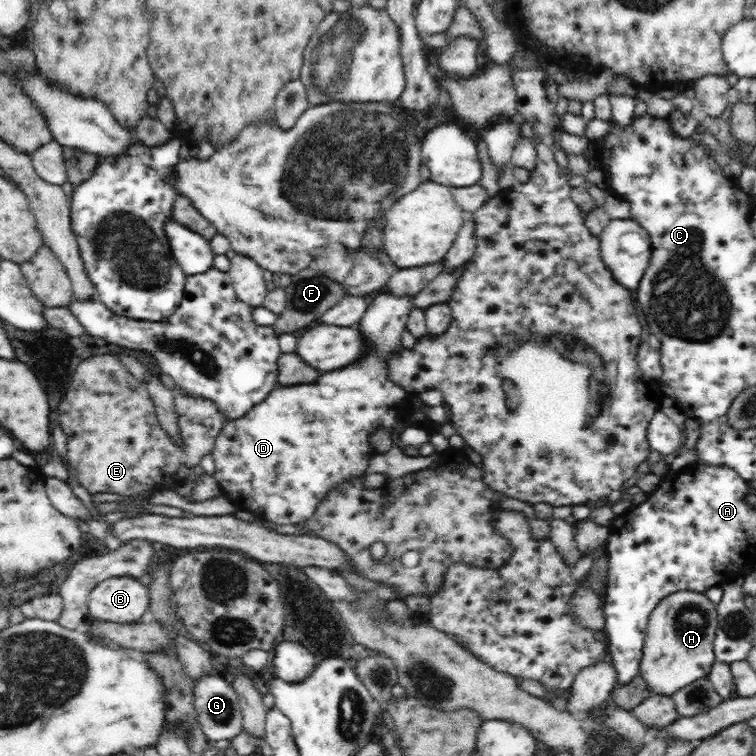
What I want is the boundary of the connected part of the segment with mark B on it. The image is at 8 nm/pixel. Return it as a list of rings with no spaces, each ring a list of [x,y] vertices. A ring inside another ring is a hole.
[[[108,578],[90,591],[88,606],[100,621],[134,625],[149,608],[148,592],[144,580]]]

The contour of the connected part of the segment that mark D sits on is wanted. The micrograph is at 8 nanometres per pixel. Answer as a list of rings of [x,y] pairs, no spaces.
[[[387,291],[370,302],[357,326],[369,344],[369,353],[356,364],[321,374],[314,382],[292,386],[278,386],[261,402],[253,406],[242,418],[231,419],[223,425],[212,450],[216,470],[213,475],[222,494],[237,511],[252,513],[258,520],[271,524],[298,525],[315,515],[320,502],[337,485],[353,477],[362,477],[369,460],[376,454],[370,446],[375,429],[390,429],[398,418],[410,418],[411,394],[388,379],[386,358],[398,352],[400,336],[413,305],[411,294],[397,297]]]

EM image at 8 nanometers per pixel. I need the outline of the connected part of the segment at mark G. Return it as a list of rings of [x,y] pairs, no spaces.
[[[206,675],[193,683],[193,705],[199,725],[208,742],[228,740],[229,742],[244,731],[243,716],[239,698],[231,683],[226,682],[222,675]]]

